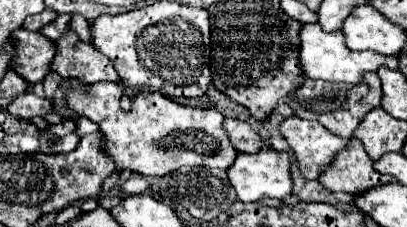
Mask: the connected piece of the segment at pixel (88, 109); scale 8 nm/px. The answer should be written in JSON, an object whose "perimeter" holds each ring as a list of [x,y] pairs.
{"perimeter":[[[101,81],[85,86],[85,90],[75,90],[67,94],[67,106],[75,110],[81,116],[87,116],[89,120],[97,122],[105,140],[109,154],[115,158],[117,168],[123,170],[133,170],[145,176],[165,176],[181,166],[207,166],[207,168],[219,168],[219,170],[229,170],[231,164],[237,158],[237,150],[231,146],[227,138],[227,130],[223,130],[223,116],[215,108],[191,108],[177,104],[163,94],[157,92],[145,92],[139,94],[133,100],[133,110],[125,112],[121,110],[119,101],[122,89],[114,82]]]}

